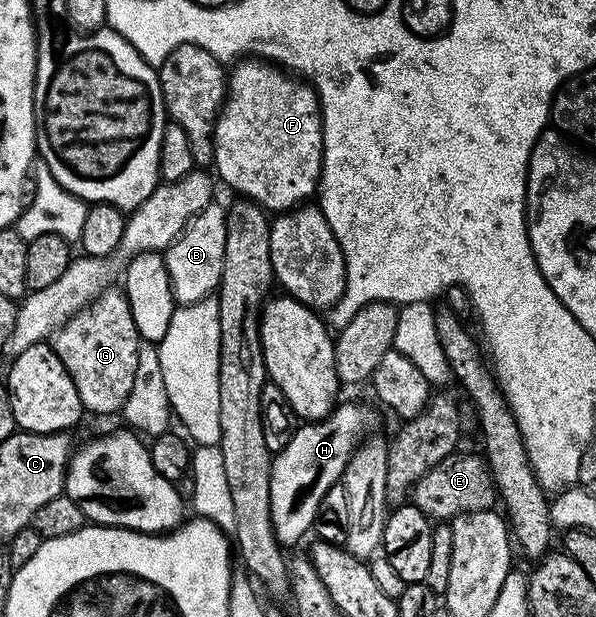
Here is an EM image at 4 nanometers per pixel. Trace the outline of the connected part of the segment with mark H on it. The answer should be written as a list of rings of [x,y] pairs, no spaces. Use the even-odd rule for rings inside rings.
[[[339,403],[323,420],[299,426],[296,434],[292,434],[292,442],[273,457],[270,465],[272,526],[279,544],[294,544],[306,531],[313,529],[320,498],[345,477],[348,462],[367,431],[365,428],[366,412],[360,405]]]

